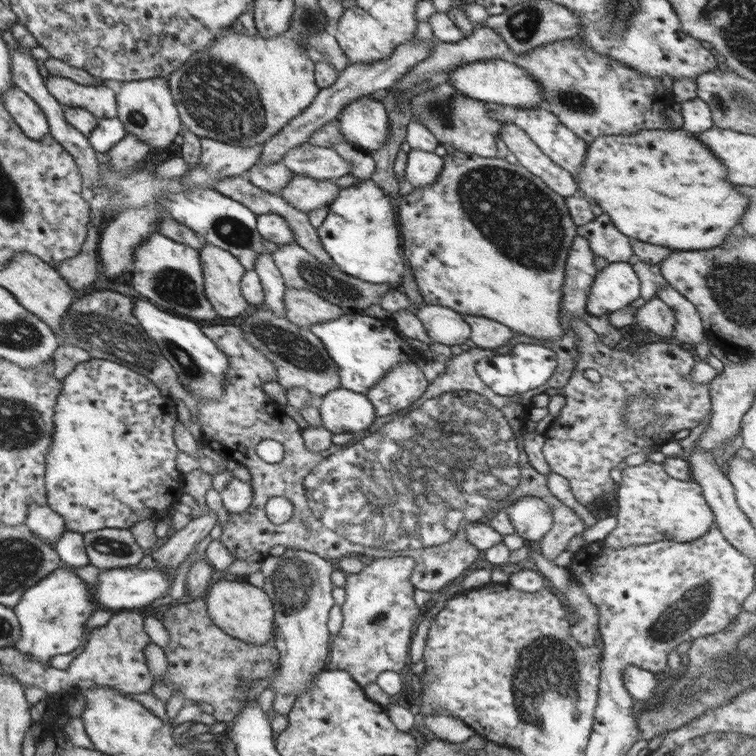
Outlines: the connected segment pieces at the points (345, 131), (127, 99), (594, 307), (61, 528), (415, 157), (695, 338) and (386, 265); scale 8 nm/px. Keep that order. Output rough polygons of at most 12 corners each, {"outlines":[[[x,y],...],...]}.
{"outlines":[[[360,96],[335,119],[345,140],[367,152],[390,136],[383,102]],[[167,78],[123,82],[117,117],[151,151],[183,128]],[[627,262],[598,271],[586,304],[610,315],[641,298]],[[48,504],[28,506],[27,528],[48,544],[65,534]],[[410,150],[405,177],[414,189],[435,184],[444,158]],[[670,285],[656,296],[675,312],[674,338],[706,340],[702,319],[690,300]],[[368,178],[317,228],[342,272],[402,290],[392,200]]]}

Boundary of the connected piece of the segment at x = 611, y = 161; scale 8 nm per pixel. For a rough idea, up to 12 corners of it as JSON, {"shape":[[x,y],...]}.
{"shape":[[684,128],[595,138],[579,194],[622,234],[722,246],[750,204]]}

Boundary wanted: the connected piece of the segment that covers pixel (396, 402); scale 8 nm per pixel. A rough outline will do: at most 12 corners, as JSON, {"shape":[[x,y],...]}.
{"shape":[[414,362],[396,366],[365,396],[378,417],[414,404],[429,383]]}

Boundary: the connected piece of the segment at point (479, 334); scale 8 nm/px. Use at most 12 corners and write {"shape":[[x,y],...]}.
{"shape":[[464,315],[469,344],[494,350],[515,335],[500,322]]}

